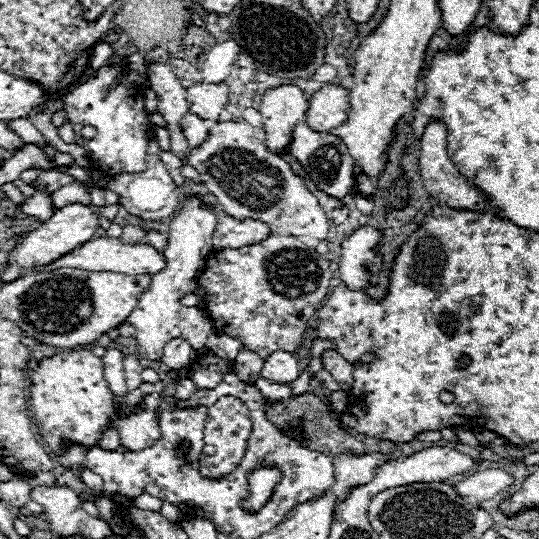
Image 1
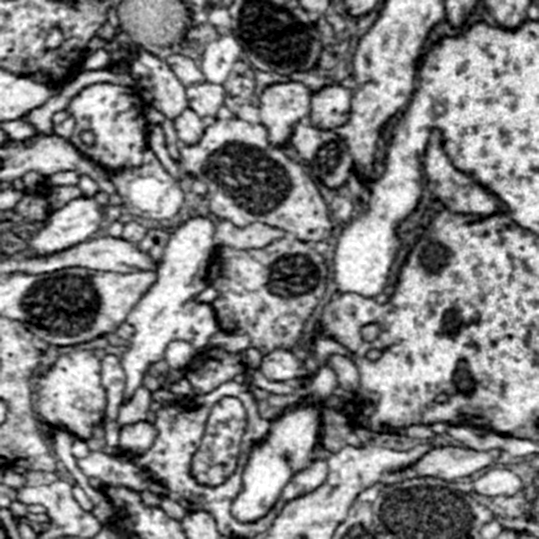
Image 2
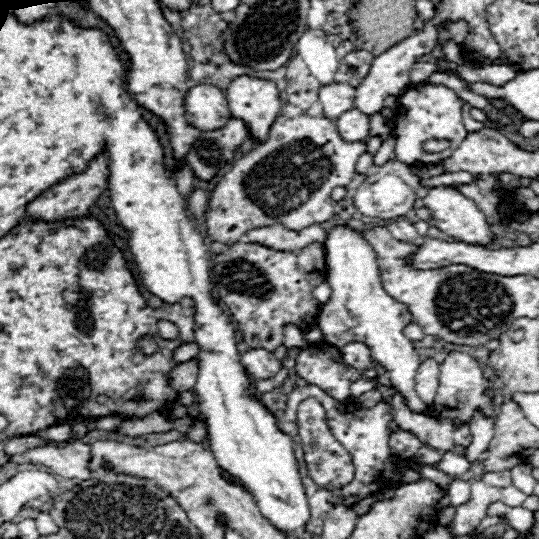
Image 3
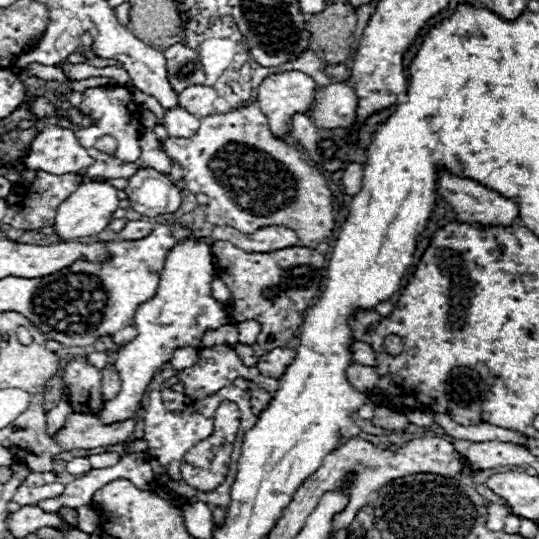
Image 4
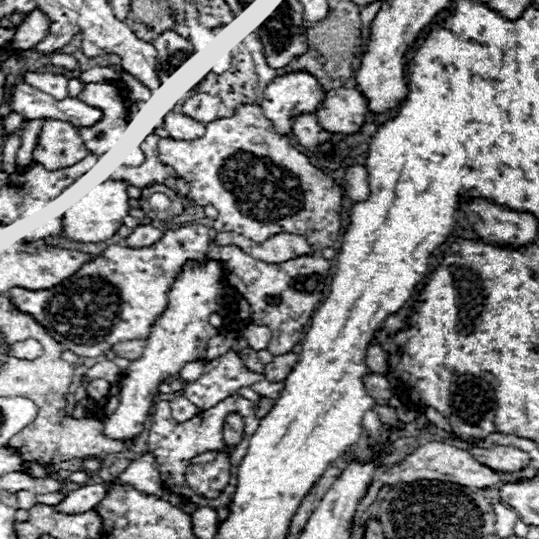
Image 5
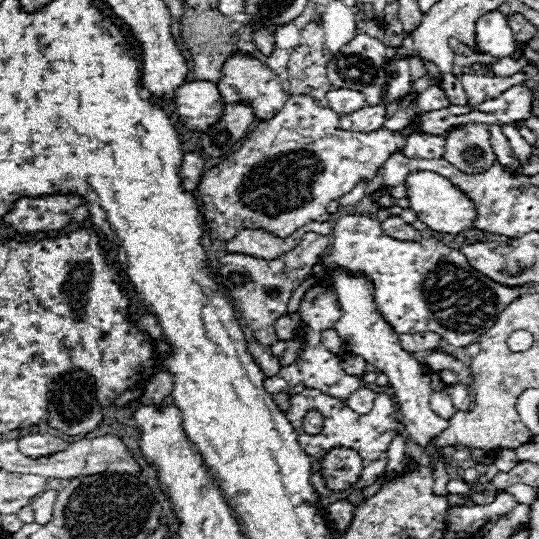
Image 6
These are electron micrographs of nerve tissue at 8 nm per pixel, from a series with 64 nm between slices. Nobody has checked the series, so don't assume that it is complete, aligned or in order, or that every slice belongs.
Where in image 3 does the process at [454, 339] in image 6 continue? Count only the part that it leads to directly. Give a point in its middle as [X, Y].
[463, 306]

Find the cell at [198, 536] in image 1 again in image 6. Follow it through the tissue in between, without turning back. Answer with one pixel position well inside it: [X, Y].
[340, 513]

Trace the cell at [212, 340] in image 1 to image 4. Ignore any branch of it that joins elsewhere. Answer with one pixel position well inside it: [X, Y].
[249, 330]

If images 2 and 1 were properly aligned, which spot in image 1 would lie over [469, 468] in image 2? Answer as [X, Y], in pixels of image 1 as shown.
[469, 468]

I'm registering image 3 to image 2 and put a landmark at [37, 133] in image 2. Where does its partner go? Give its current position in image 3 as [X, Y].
[501, 133]

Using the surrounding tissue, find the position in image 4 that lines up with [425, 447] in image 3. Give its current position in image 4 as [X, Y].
[113, 447]

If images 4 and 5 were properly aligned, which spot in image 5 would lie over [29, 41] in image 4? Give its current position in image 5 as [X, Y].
[22, 34]

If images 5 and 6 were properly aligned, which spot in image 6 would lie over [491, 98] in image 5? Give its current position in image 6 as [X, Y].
[53, 91]

